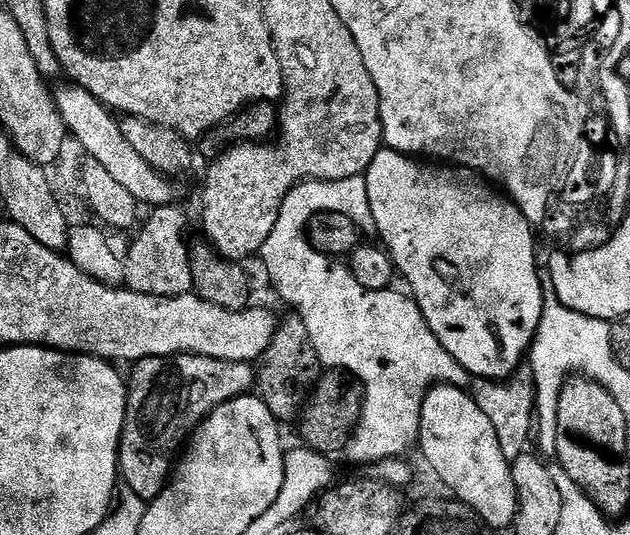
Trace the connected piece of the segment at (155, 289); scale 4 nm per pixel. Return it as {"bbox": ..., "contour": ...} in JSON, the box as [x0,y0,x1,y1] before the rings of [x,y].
{"bbox":[123,203,194,297],"contour":[[[174,203],[152,208],[149,213],[151,218],[148,221],[146,218],[141,228],[134,234],[135,242],[128,247],[127,253],[125,252],[123,263],[123,279],[126,288],[134,293],[158,297],[180,297],[194,290],[191,245],[189,240],[187,241],[187,213],[178,207],[179,205]]]}

